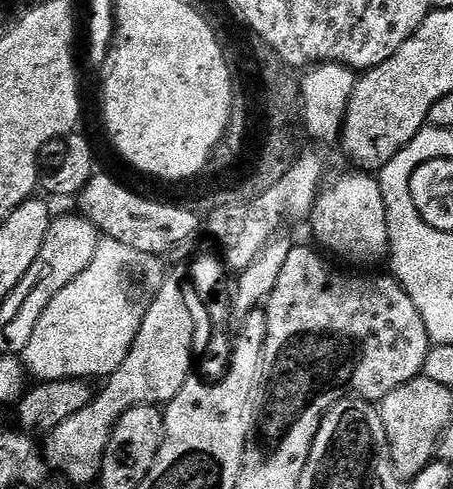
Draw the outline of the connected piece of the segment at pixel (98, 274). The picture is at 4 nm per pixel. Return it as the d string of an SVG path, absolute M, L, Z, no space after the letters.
M102 237L99 247L95 247L95 259L91 259L91 267L87 267L79 279L71 279L71 283L67 283L67 287L63 287L63 291L51 299L47 311L43 311L35 327L35 335L31 335L31 343L27 343L23 364L32 376L33 373L37 376L38 382L69 378L105 379L114 373L119 363L123 363L140 329L143 312L142 306L133 302L129 294L129 281L125 276L129 272L139 272L144 261L147 261L146 254L131 247L123 247L123 243L115 243L115 239L110 237Z

